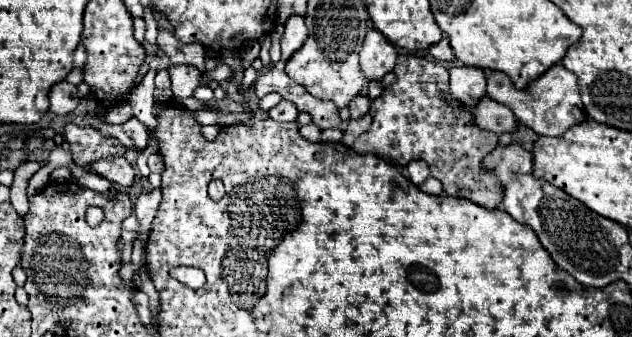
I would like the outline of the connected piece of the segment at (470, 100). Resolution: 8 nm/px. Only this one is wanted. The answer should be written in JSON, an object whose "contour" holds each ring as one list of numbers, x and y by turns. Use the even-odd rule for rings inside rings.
{"contour":[[474,66,450,68,450,94,464,106,474,106,486,94,486,76]]}

